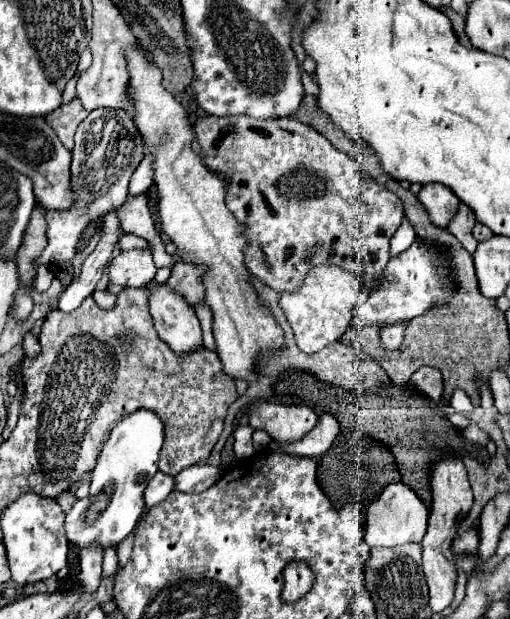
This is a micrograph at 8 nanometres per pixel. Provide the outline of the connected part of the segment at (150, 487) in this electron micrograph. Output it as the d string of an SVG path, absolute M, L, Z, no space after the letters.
M157 472L153 480L149 480L147 484L147 490L145 490L145 506L151 508L159 502L163 502L175 488L175 476L171 474L163 474L163 472Z

